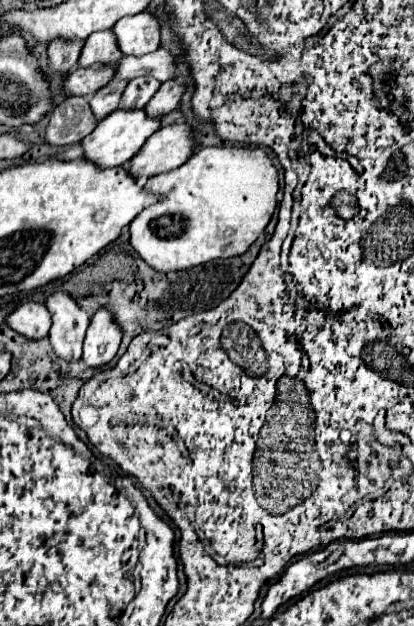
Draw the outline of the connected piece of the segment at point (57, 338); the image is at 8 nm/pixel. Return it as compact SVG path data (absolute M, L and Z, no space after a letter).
M55 292L45 302L53 316L53 326L49 330L49 342L57 358L65 362L81 360L83 336L89 326L89 316L75 304L67 292Z

